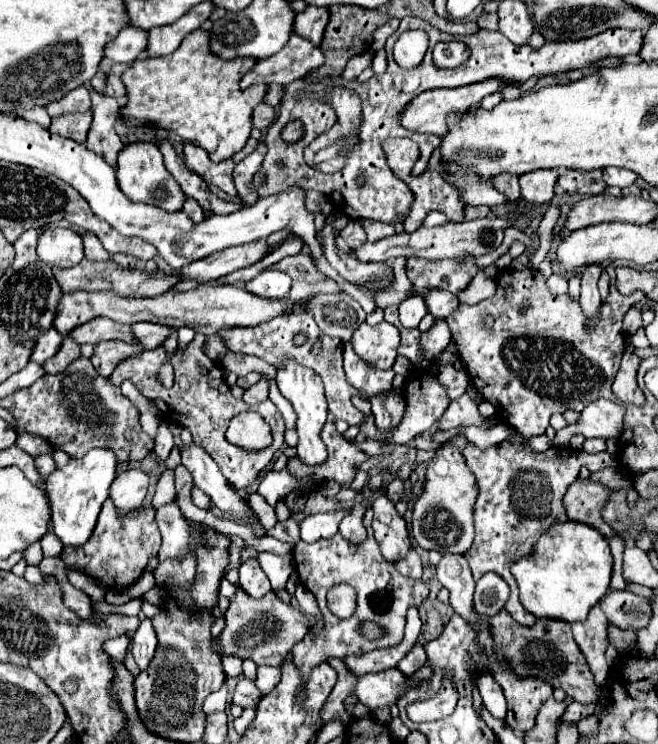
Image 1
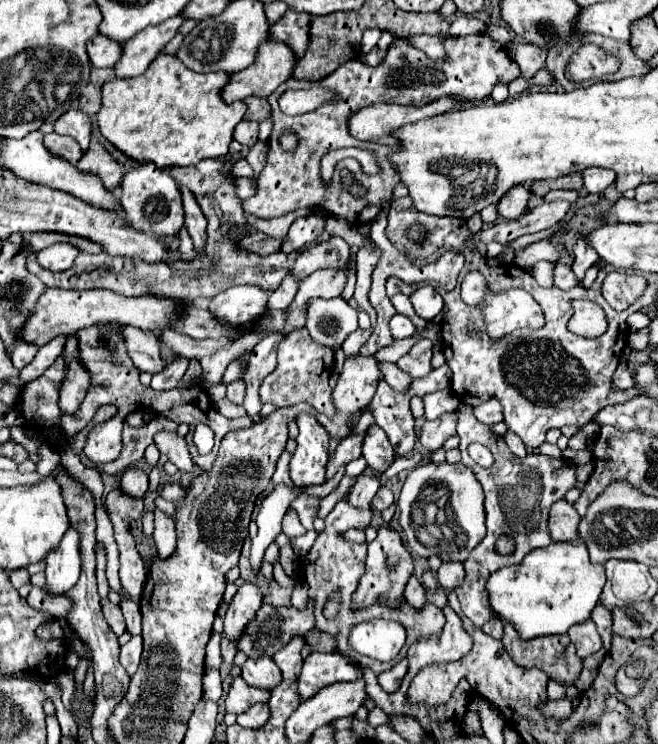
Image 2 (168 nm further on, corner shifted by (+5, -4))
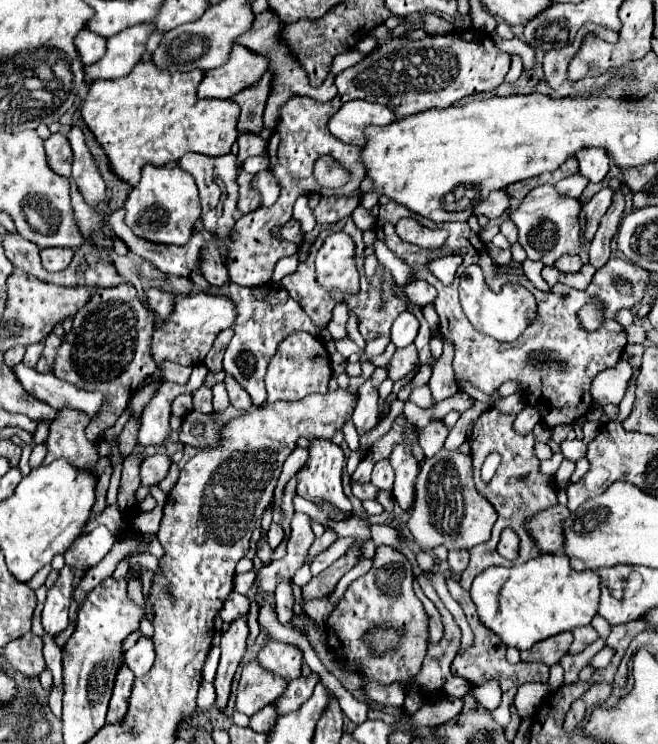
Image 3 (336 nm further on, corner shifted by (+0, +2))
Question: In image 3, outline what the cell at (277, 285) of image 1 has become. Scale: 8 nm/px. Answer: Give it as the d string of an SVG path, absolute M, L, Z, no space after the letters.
M195 294L187 298L177 298L173 314L165 320L161 330L155 330L151 342L151 354L157 364L163 360L173 360L183 366L191 366L195 360L203 360L213 346L217 334L225 328L231 328L235 322L235 302L227 296L213 294Z

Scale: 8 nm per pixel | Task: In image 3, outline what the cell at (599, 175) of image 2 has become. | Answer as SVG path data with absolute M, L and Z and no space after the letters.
M585 148L585 150L579 150L575 154L575 158L579 160L581 174L589 182L593 182L593 184L601 182L609 174L609 156L601 148Z

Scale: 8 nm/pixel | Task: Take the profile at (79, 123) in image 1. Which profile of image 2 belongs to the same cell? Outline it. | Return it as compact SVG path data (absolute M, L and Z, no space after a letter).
M52 132L44 136L44 144L54 156L60 156L68 160L70 164L78 164L78 160L82 158L82 150L78 148L78 144L74 144L74 138L70 136L66 138L66 136L58 136L56 132Z

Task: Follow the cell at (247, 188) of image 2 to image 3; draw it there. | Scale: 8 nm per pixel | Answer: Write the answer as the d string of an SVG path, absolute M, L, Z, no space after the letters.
M261 170L261 172L253 178L251 188L253 188L257 194L261 194L265 206L271 206L271 204L279 198L279 184L277 184L275 176L273 176L269 170Z

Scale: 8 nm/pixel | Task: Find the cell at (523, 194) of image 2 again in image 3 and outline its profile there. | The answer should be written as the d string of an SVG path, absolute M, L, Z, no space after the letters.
M497 190L497 192L491 192L483 202L479 202L473 214L475 216L485 214L487 218L499 218L509 210L509 204L511 204L511 198L507 198L507 192Z

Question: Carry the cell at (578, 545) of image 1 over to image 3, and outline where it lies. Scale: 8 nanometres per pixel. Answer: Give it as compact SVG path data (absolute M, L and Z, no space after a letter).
M541 554L521 566L491 566L483 570L473 580L471 598L477 604L481 622L493 630L505 646L515 646L517 650L527 650L535 642L541 642L545 638L551 638L559 632L573 630L577 626L591 624L593 616L599 608L599 574L595 570L573 570L569 566L569 560L565 554Z

